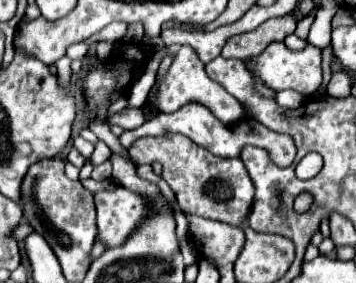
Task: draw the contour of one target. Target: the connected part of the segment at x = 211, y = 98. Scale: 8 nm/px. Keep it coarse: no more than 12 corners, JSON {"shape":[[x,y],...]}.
{"shape":[[183,45],[152,103],[160,113],[196,101],[224,123],[244,109]]}

